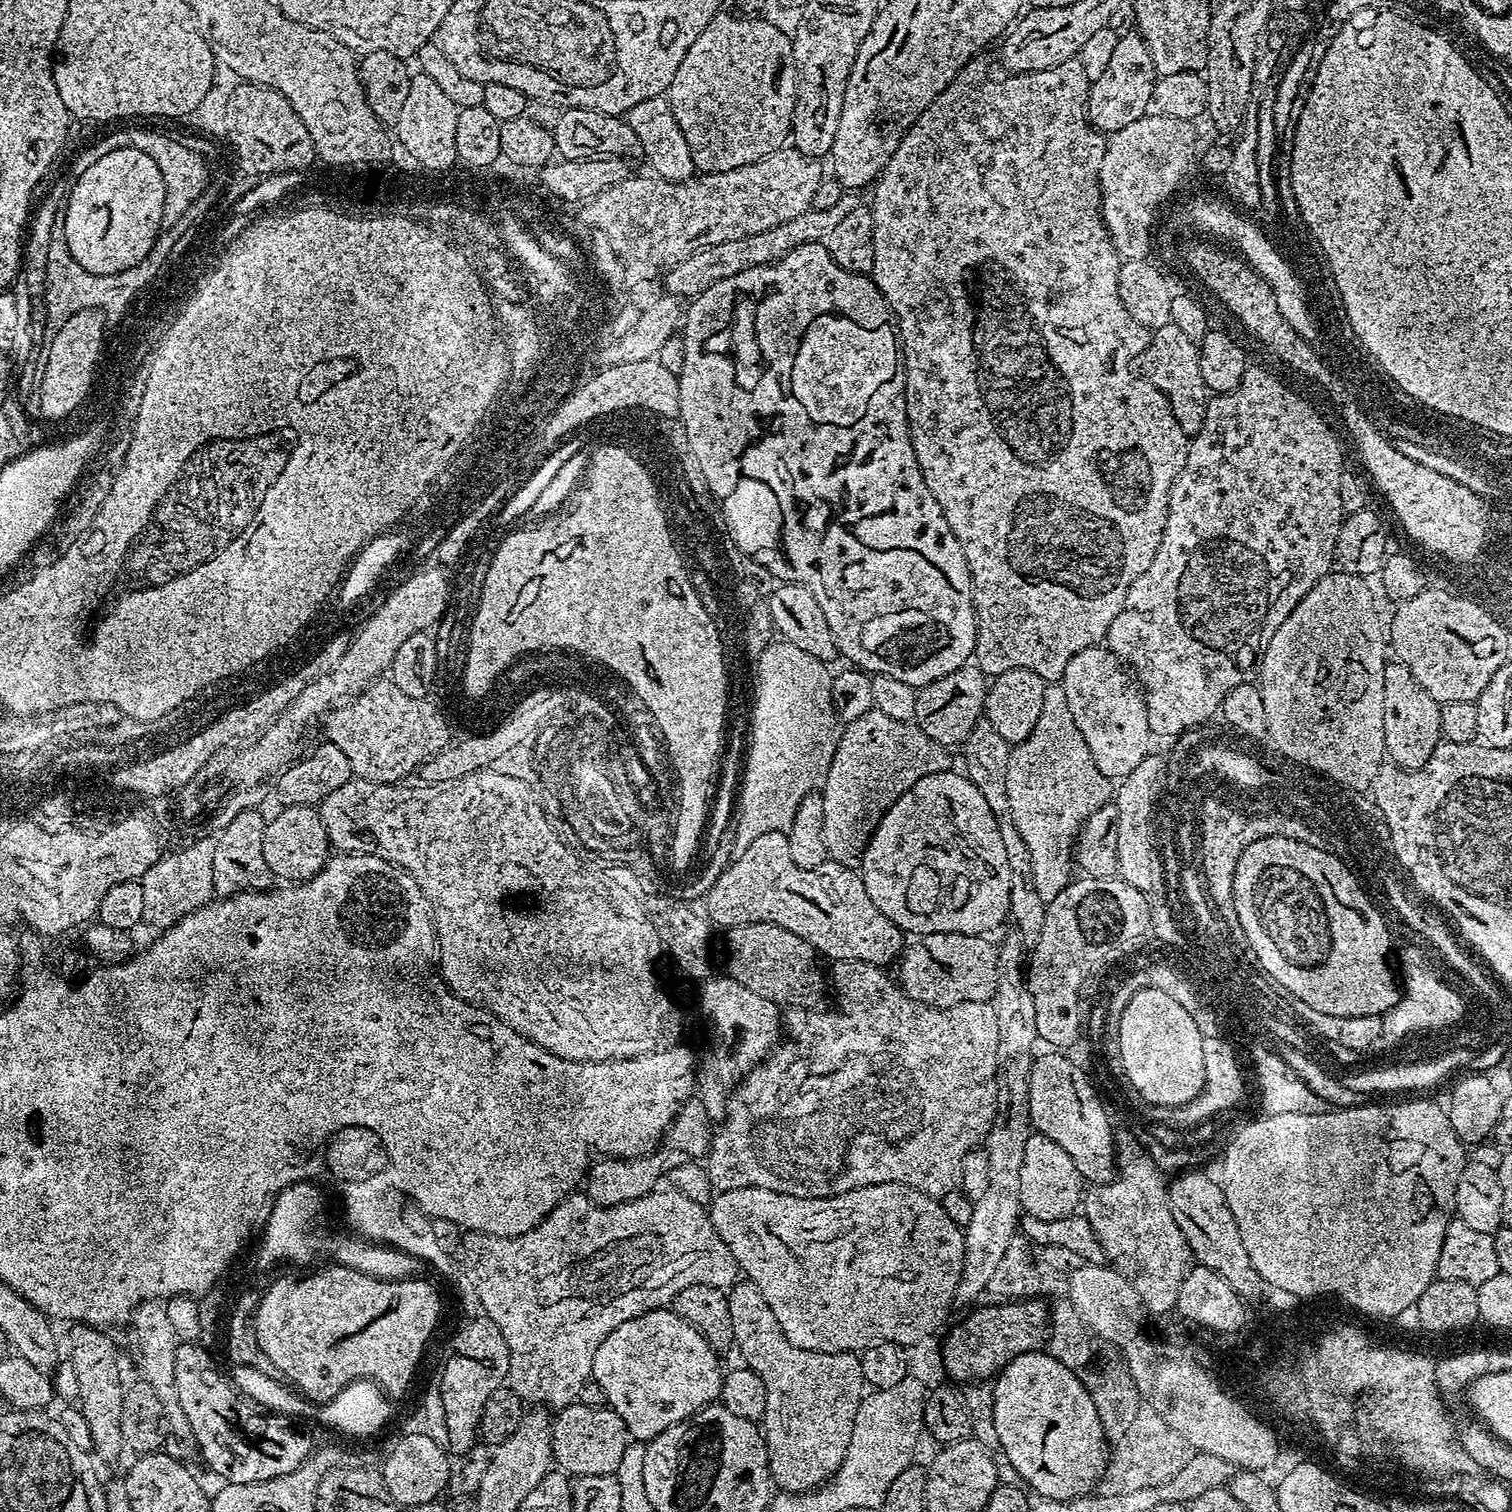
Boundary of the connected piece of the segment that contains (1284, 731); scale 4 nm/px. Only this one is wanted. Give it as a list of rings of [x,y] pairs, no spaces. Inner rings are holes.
[[[1333,570],[1324,576],[1310,590],[1310,594],[1306,594],[1306,598],[1302,598],[1302,602],[1298,602],[1298,606],[1290,614],[1290,618],[1286,618],[1286,622],[1282,622],[1282,626],[1278,626],[1278,634],[1274,634],[1274,638],[1270,638],[1270,642],[1264,651],[1264,659],[1260,661],[1258,669],[1258,687],[1262,694],[1262,706],[1266,706],[1266,718],[1268,719],[1268,736],[1270,740],[1276,743],[1276,748],[1284,756],[1289,756],[1289,761],[1301,765],[1304,762],[1307,764],[1316,764],[1316,768],[1325,768],[1327,772],[1332,772],[1332,777],[1344,780],[1347,786],[1364,790],[1372,783],[1372,779],[1378,774],[1381,764],[1385,763],[1386,753],[1384,750],[1384,666],[1386,663],[1386,655],[1384,656],[1384,648],[1386,652],[1386,628],[1380,625],[1380,612],[1376,609],[1376,600],[1372,597],[1372,592],[1367,588],[1365,581],[1359,576],[1352,576],[1341,570]]]

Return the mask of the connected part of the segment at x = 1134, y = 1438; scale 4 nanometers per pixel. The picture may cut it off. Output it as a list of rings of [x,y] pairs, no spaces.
[[[1144,1412],[1136,1416],[1134,1414],[1129,1419],[1129,1430],[1107,1457],[1102,1484],[1108,1487],[1105,1489],[1109,1493],[1130,1492],[1148,1486],[1158,1486],[1174,1478],[1174,1474],[1178,1474],[1178,1470],[1182,1470],[1182,1466],[1186,1466],[1186,1462],[1192,1457],[1194,1449],[1186,1439],[1176,1431],[1170,1430],[1160,1416]]]

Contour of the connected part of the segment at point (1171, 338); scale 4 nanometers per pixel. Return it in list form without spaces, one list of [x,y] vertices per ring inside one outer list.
[[[1172,323],[1155,329],[1148,337],[1148,345],[1142,357],[1142,376],[1167,398],[1170,410],[1184,433],[1190,438],[1195,436],[1202,426],[1210,399],[1206,382],[1202,382],[1197,341],[1191,340],[1183,330],[1178,330],[1178,326]]]

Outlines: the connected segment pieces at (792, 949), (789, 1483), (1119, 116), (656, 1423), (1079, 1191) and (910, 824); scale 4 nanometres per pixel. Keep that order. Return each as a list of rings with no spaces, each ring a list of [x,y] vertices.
[[[768,922],[743,923],[742,926],[729,929],[726,936],[728,936],[727,975],[754,994],[774,1001],[777,1006],[812,1008],[817,1005],[815,1003],[822,996],[822,976],[816,969],[810,967],[813,966],[814,960],[817,960],[818,953],[805,939],[792,934],[776,923]]]
[[[750,1282],[733,1284],[727,1289],[727,1294],[735,1351],[740,1351],[744,1359],[741,1361],[753,1368],[762,1382],[766,1382],[766,1410],[762,1431],[764,1445],[768,1448],[771,1483],[779,1491],[789,1494],[813,1491],[821,1484],[827,1484],[838,1470],[842,1458],[846,1458],[846,1446],[850,1446],[850,1434],[854,1434],[854,1418],[858,1414],[860,1401],[866,1395],[859,1355],[855,1352],[815,1352],[794,1346],[782,1334],[778,1318],[774,1318],[766,1306],[766,1298],[762,1298],[762,1294]]]
[[[1134,32],[1121,35],[1103,74],[1088,89],[1087,114],[1092,127],[1111,134],[1147,115],[1151,107],[1156,71],[1149,50]]]
[[[655,1308],[630,1322],[622,1322],[622,1326],[614,1329],[606,1342],[598,1346],[598,1354],[594,1354],[592,1379],[602,1386],[605,1401],[621,1416],[629,1437],[633,1441],[647,1442],[719,1397],[722,1367],[716,1360],[719,1360],[717,1353],[713,1352],[706,1338],[694,1330],[694,1326],[690,1326],[674,1310]]]
[[[1039,1134],[1029,1135],[1026,1151],[1022,1157],[1020,1175],[1020,1207],[1027,1215],[1039,1220],[1053,1220],[1073,1215],[1081,1207],[1086,1188],[1078,1167],[1070,1154],[1057,1142]]]
[[[956,770],[930,774],[914,782],[906,794],[899,796],[884,811],[884,817],[876,824],[864,848],[858,871],[864,877],[870,902],[874,902],[874,906],[878,906],[878,910],[905,934],[988,934],[991,928],[1009,919],[1011,870],[998,832],[998,822],[977,786]]]

